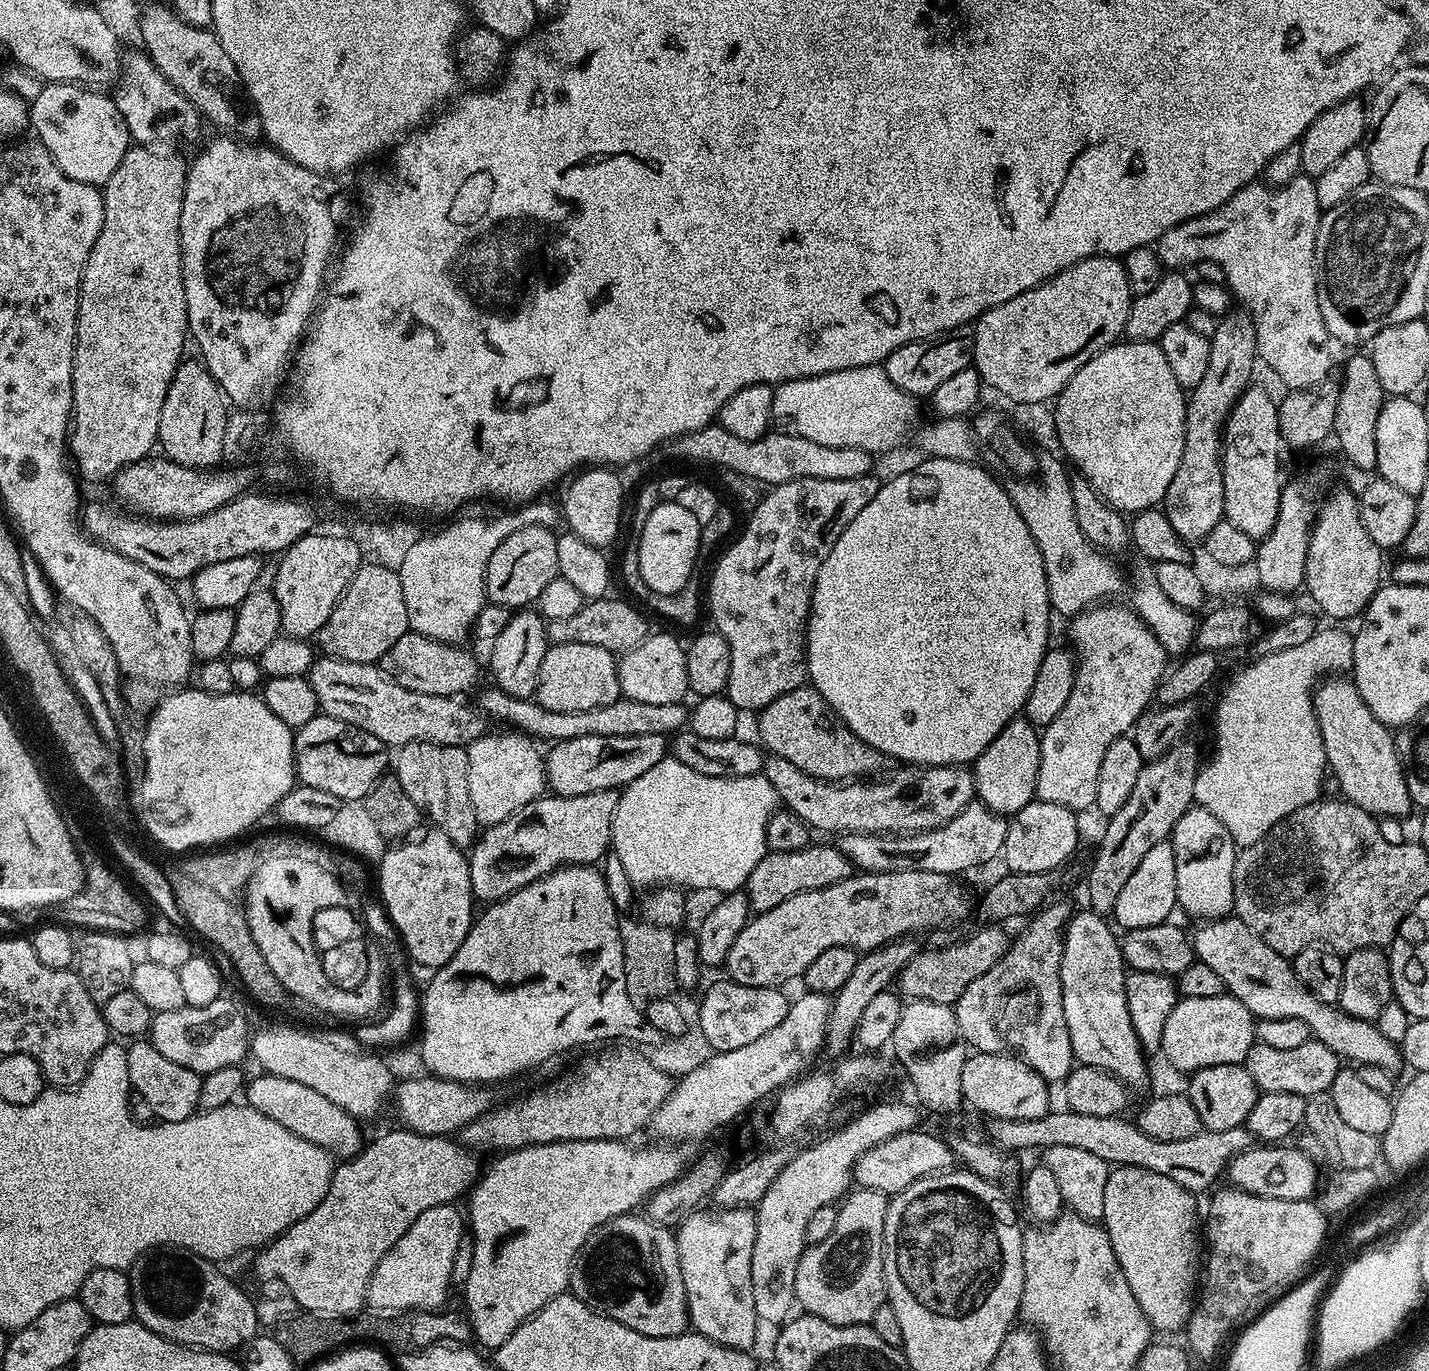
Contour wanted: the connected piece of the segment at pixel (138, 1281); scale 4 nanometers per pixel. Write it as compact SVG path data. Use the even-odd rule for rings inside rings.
M150 1248L133 1262L128 1272L132 1291L132 1314L139 1323L145 1324L158 1335L183 1344L186 1348L203 1348L206 1352L235 1353L247 1340L258 1334L261 1324L256 1317L253 1298L247 1296L226 1273L219 1263L202 1258L185 1248Z

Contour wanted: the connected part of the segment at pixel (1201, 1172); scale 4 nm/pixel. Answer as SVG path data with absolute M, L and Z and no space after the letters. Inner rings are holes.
M1049 1110L1045 1116L1037 1120L992 1118L987 1123L988 1132L992 1135L989 1136L991 1143L1009 1153L1016 1152L1019 1148L1043 1150L1050 1146L1078 1146L1078 1150L1086 1150L1102 1158L1109 1166L1124 1165L1152 1170L1173 1182L1178 1182L1179 1186L1193 1194L1201 1194L1200 1192L1204 1191L1207 1193L1217 1183L1215 1180L1219 1176L1221 1179L1227 1173L1229 1162L1254 1144L1254 1137L1244 1126L1213 1132L1201 1130L1194 1134L1194 1138L1185 1138L1182 1142L1158 1142L1158 1138L1142 1134L1140 1127L1131 1119L1124 1119L1123 1115L1095 1117L1091 1114L1074 1113L1071 1110Z

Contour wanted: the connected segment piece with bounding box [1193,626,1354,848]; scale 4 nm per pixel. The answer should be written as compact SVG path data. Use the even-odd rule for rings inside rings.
M1332 626L1336 628L1317 627L1316 632L1306 642L1301 642L1299 646L1293 646L1291 650L1278 650L1269 656L1256 656L1253 664L1248 664L1228 685L1224 688L1224 693L1220 696L1220 705L1216 708L1216 749L1212 752L1212 761L1208 765L1206 763L1199 769L1194 782L1194 801L1199 807L1210 810L1210 814L1214 814L1214 818L1218 818L1218 822L1222 822L1222 826L1226 826L1226 830L1230 830L1230 838L1240 848L1249 848L1254 842L1258 842L1267 832L1278 822L1282 822L1282 818L1286 818L1290 814L1294 814L1294 810L1302 810L1302 806L1306 806L1310 802L1321 799L1324 788L1324 776L1326 780L1326 769L1328 768L1328 759L1326 758L1326 750L1322 742L1322 734L1318 730L1318 718L1314 714L1314 706L1312 705L1312 693L1316 691L1318 681L1321 678L1331 677L1333 674L1340 674L1343 670L1351 669L1354 662L1354 636L1351 631L1343 632L1343 627Z

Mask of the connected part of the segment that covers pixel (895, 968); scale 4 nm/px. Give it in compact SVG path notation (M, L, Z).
M901 938L892 941L890 944L883 944L881 948L874 948L865 951L859 957L854 966L854 974L846 981L846 986L838 990L835 996L831 997L832 1013L828 1023L827 1047L844 1048L854 1040L854 1033L858 1026L858 1018L862 1018L866 1005L871 1002L876 995L889 991L893 987L894 981L899 977L900 972L915 958L918 945L915 939Z

